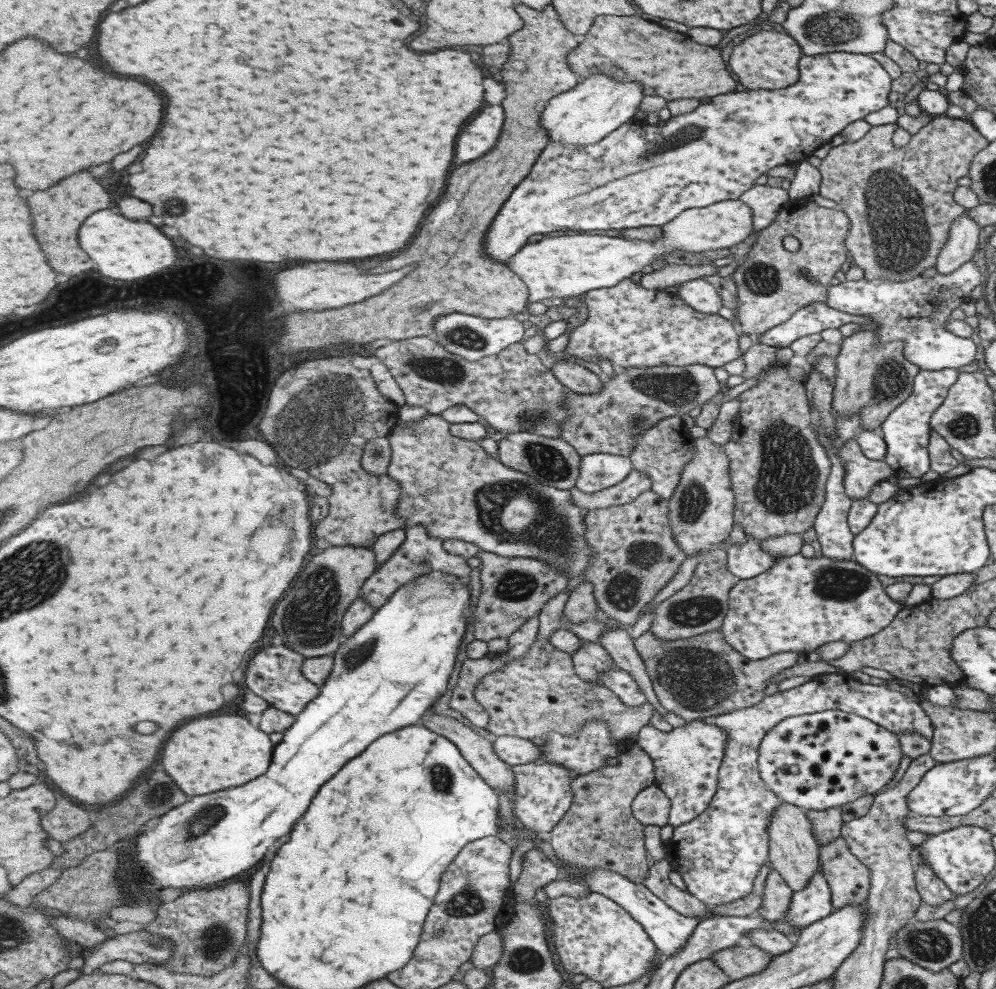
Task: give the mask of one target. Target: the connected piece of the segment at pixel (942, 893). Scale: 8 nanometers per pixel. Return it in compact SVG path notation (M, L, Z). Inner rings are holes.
M920 857L915 859L914 883L920 900L929 906L937 906L953 897L952 892L935 876L932 868L922 864Z

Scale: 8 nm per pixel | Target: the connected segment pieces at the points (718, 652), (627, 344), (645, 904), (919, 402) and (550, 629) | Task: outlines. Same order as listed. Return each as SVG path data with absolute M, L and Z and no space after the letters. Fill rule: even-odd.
M720 629L677 640L663 640L649 630L636 639L634 644L645 661L658 699L669 712L678 715L685 722L708 720L726 712L738 711L757 704L765 696L763 690L768 680L774 674L793 666L798 653L778 652L761 660L747 660L731 648Z
M622 280L611 288L595 289L585 294L586 321L568 334L569 341L564 349L565 356L576 356L598 364L597 356L607 358L614 369L660 367L689 367L694 364L722 367L727 362L742 356L737 345L738 331L734 323L716 314L701 314L689 306L679 295L664 290L651 291L633 280Z
M596 868L579 871L579 882L586 883L591 892L604 894L611 900L614 900L619 906L622 906L635 920L643 924L646 932L649 934L664 955L664 958L671 958L677 952L685 948L685 943L689 942L695 934L695 928L703 918L701 916L683 916L679 914L671 905L668 905L661 897L658 897L647 885L637 884L629 877L623 876L623 873Z
M953 368L943 370L918 370L914 376L911 394L895 410L892 410L879 426L879 434L885 444L884 462L895 477L920 478L928 467L928 439L930 416L943 402L948 388L955 382L958 372Z
M569 589L561 591L553 597L540 612L540 629L537 642L530 651L522 657L509 661L506 666L490 675L482 678L476 688L477 700L490 712L491 722L485 728L499 736L518 736L519 738L546 738L550 732L560 732L561 734L574 734L587 723L587 721L605 721L609 723L612 737L622 742L634 743L638 738L639 731L649 725L649 720L653 714L657 714L654 706L647 702L643 706L627 706L610 688L605 684L587 682L583 680L576 671L572 655L559 650L552 642L552 634L562 628L562 614L565 613L566 604L570 594Z

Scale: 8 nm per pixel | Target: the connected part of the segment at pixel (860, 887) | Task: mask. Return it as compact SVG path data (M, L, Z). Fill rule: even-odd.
M840 836L819 847L818 860L830 888L830 903L833 910L839 910L843 905L860 904L866 899L869 871L848 851Z

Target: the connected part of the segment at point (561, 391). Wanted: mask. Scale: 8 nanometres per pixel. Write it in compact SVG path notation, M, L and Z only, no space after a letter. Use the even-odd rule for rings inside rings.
M425 335L392 341L375 349L374 354L391 372L404 393L405 404L409 406L422 406L434 415L441 415L452 406L467 405L498 431L508 434L532 432L539 436L562 438L562 422L570 417L566 404L566 394L570 390L557 380L552 369L547 368L541 358L527 352L523 343L512 344L499 354L486 356L477 362L449 352L434 337Z

